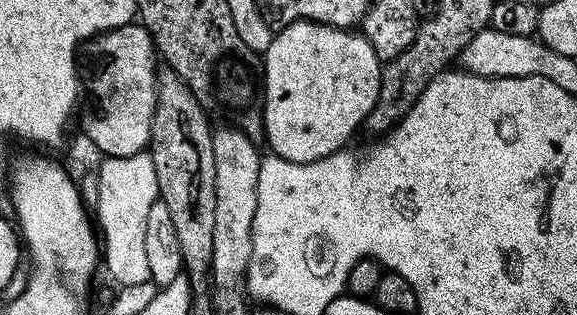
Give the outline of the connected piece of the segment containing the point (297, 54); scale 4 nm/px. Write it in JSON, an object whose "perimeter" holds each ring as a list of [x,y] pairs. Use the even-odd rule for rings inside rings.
{"perimeter":[[[293,21],[282,27],[285,28],[282,31],[278,30],[274,34],[271,45],[263,52],[265,143],[272,154],[283,157],[287,161],[295,161],[296,163],[319,161],[331,153],[342,150],[348,144],[345,142],[352,137],[353,130],[356,127],[360,128],[364,124],[365,118],[368,117],[371,109],[377,104],[383,63],[382,60],[378,59],[375,49],[371,49],[371,45],[365,40],[364,34],[358,33],[356,30],[328,27],[322,23],[310,23],[308,21]]]}

